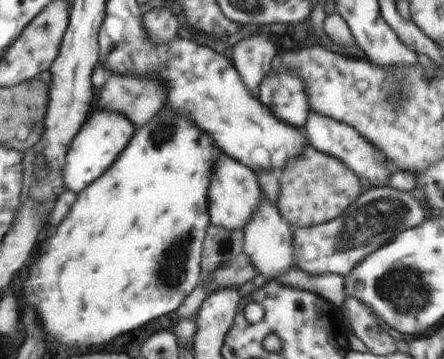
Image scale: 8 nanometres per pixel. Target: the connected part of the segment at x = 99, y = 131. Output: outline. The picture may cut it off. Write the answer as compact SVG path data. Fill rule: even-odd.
M93 109L84 127L70 144L69 155L66 156L64 179L67 189L79 194L99 177L104 176L133 140L136 131L137 126L134 125L134 121L130 121L130 117L124 117L118 111Z

